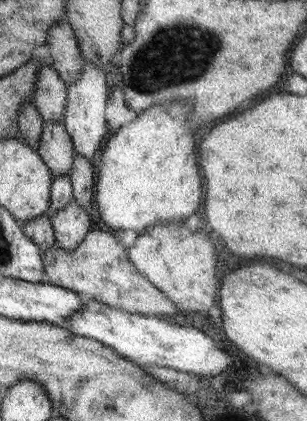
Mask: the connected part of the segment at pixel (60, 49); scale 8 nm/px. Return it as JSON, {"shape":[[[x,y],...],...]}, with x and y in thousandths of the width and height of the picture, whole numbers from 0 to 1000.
{"shape":[[[212,43],[199,52],[166,55],[153,74],[153,109],[166,128],[166,157],[179,159],[192,183],[225,202],[244,192],[264,173],[264,159],[277,150],[257,100],[244,86],[244,71]]]}

